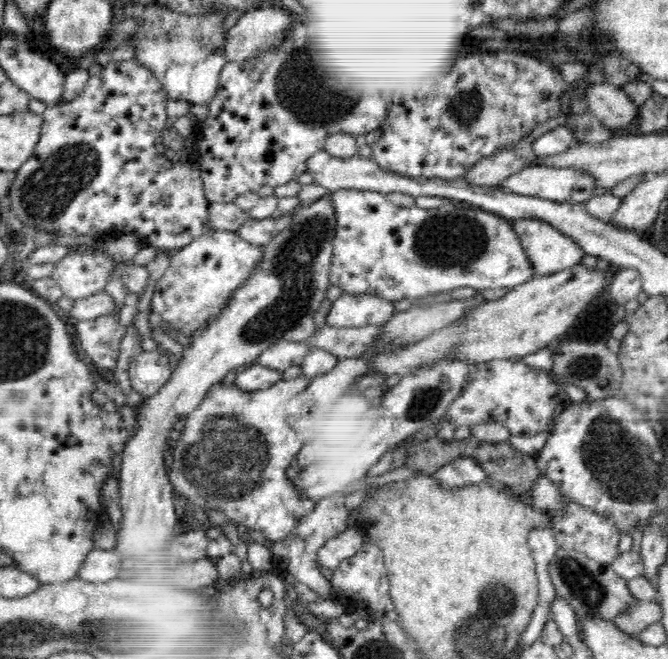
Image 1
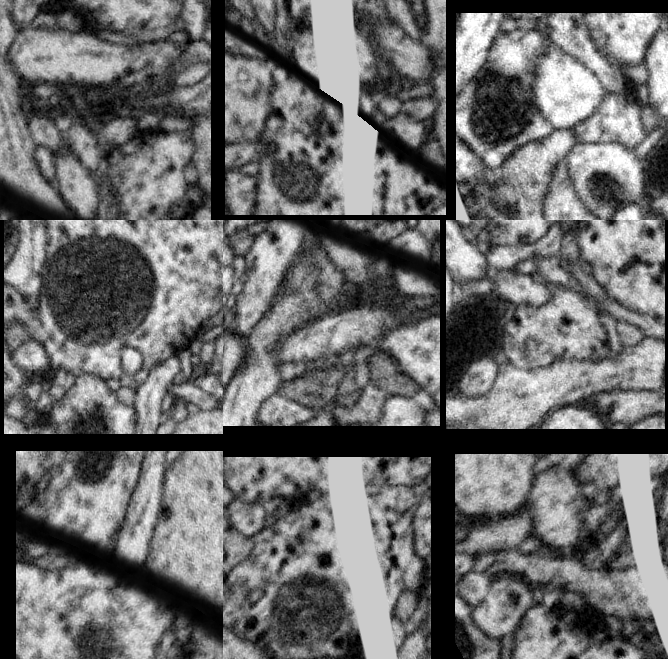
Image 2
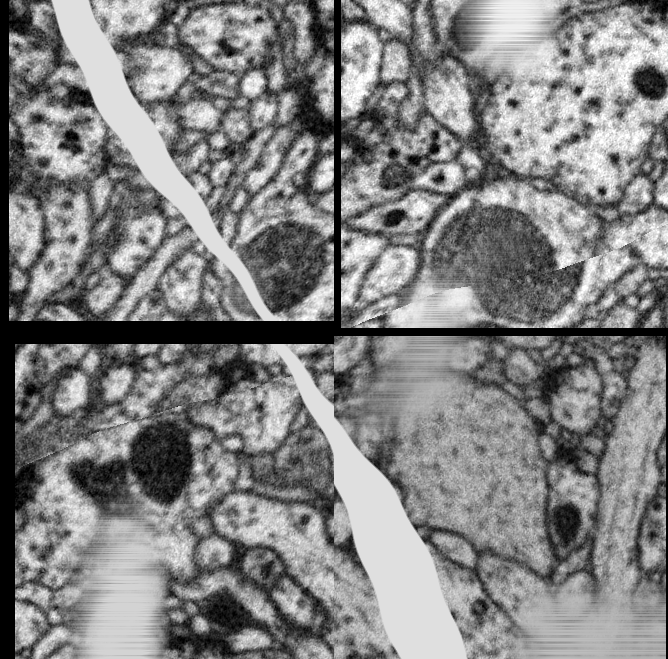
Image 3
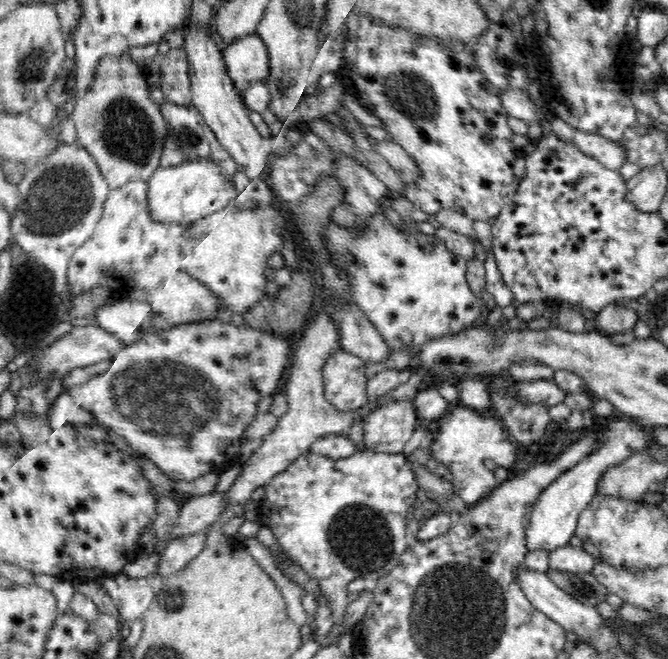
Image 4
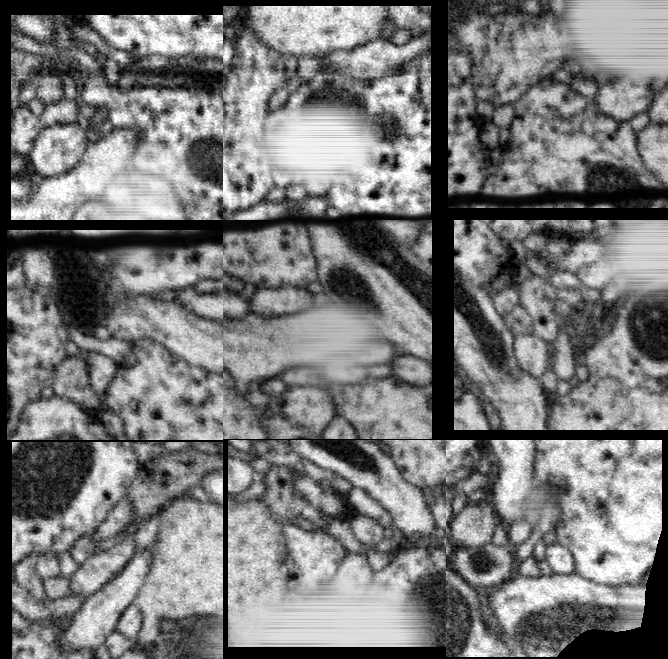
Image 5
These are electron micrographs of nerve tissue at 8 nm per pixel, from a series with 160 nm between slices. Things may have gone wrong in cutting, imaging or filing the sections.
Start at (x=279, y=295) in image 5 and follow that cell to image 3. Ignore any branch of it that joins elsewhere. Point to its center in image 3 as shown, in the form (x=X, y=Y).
(x=295, y=268)

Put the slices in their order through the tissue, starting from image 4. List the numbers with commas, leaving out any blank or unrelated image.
4, 2, 5, 1, 3

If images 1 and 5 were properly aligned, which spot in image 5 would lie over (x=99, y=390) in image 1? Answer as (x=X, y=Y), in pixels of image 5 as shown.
(x=576, y=370)

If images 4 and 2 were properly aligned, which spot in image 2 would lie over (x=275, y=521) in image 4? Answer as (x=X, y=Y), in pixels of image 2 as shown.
(x=116, y=541)

